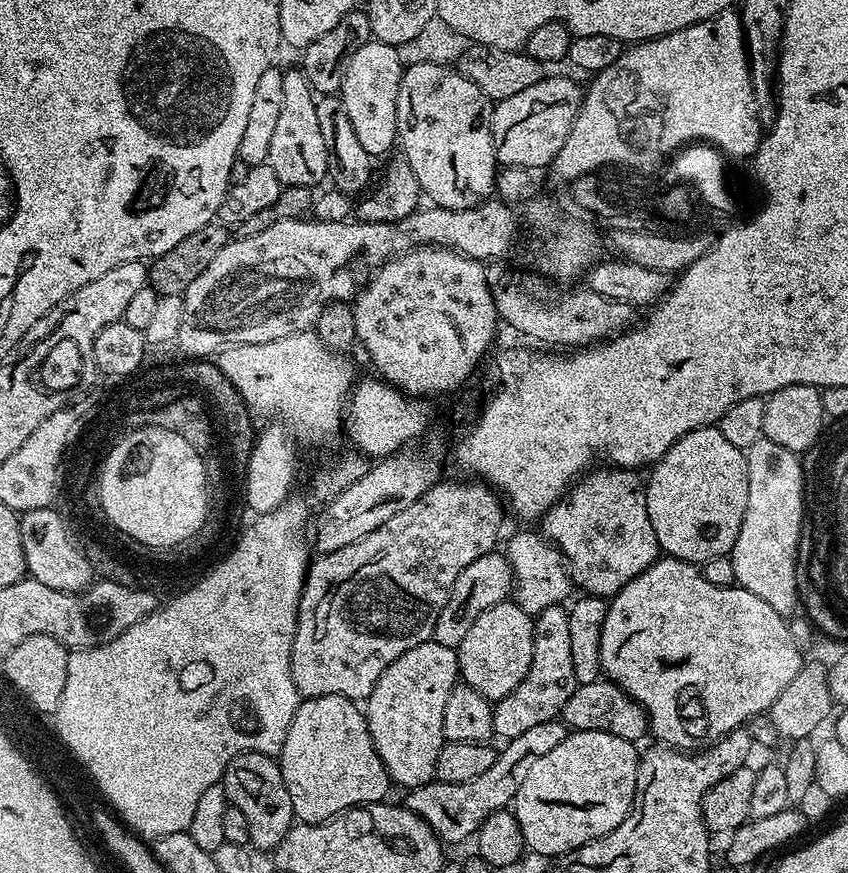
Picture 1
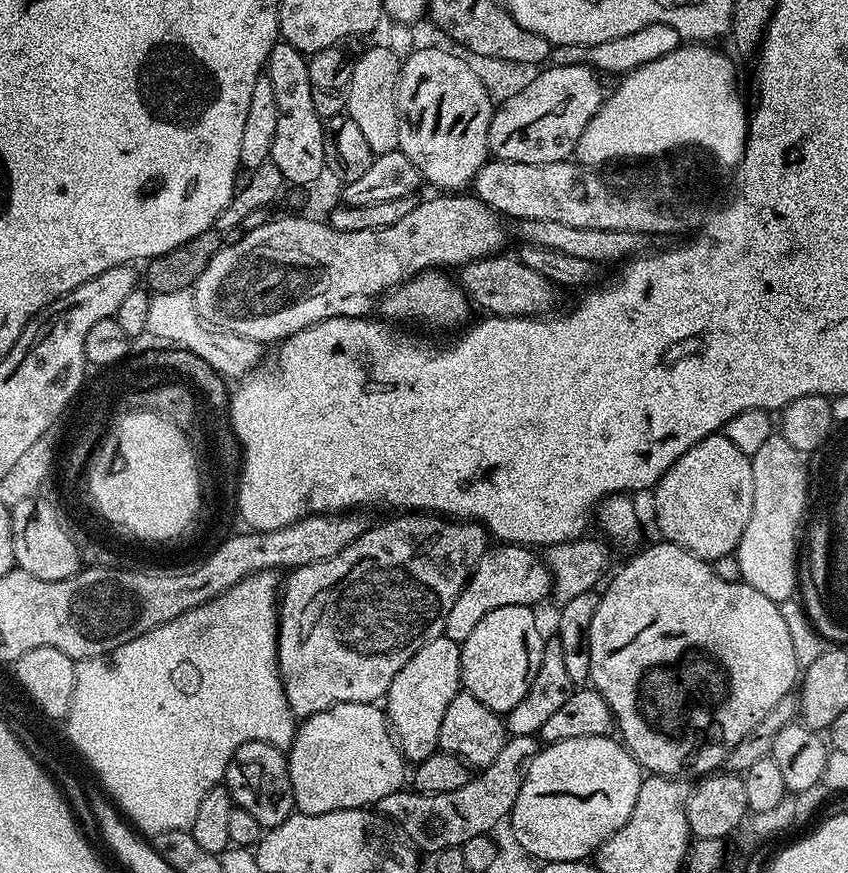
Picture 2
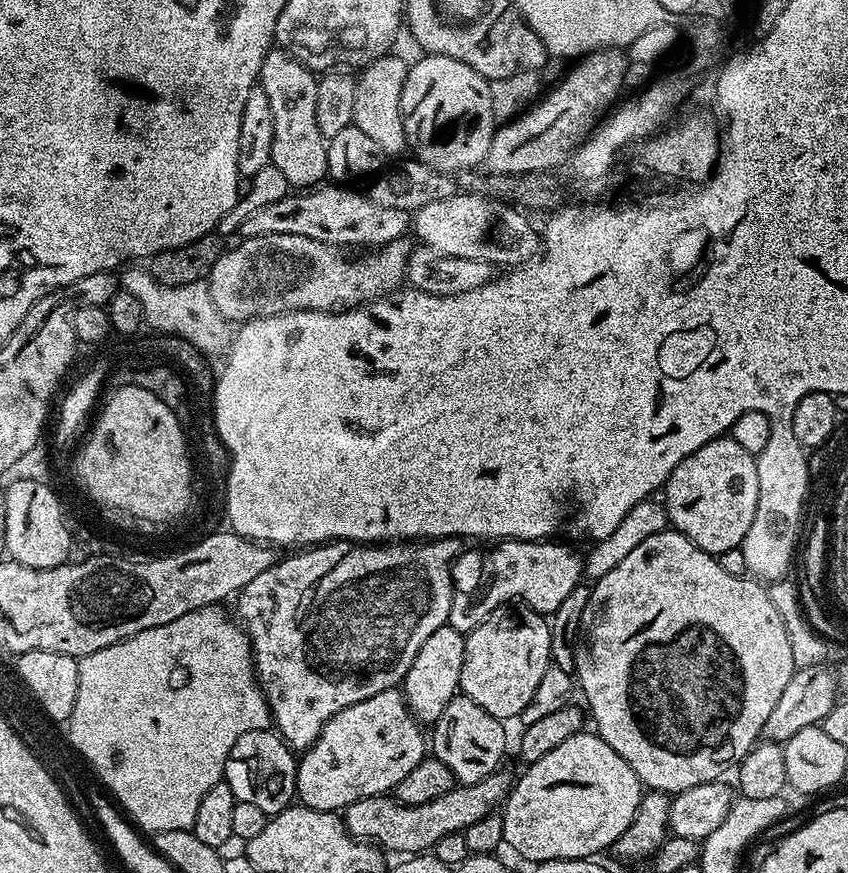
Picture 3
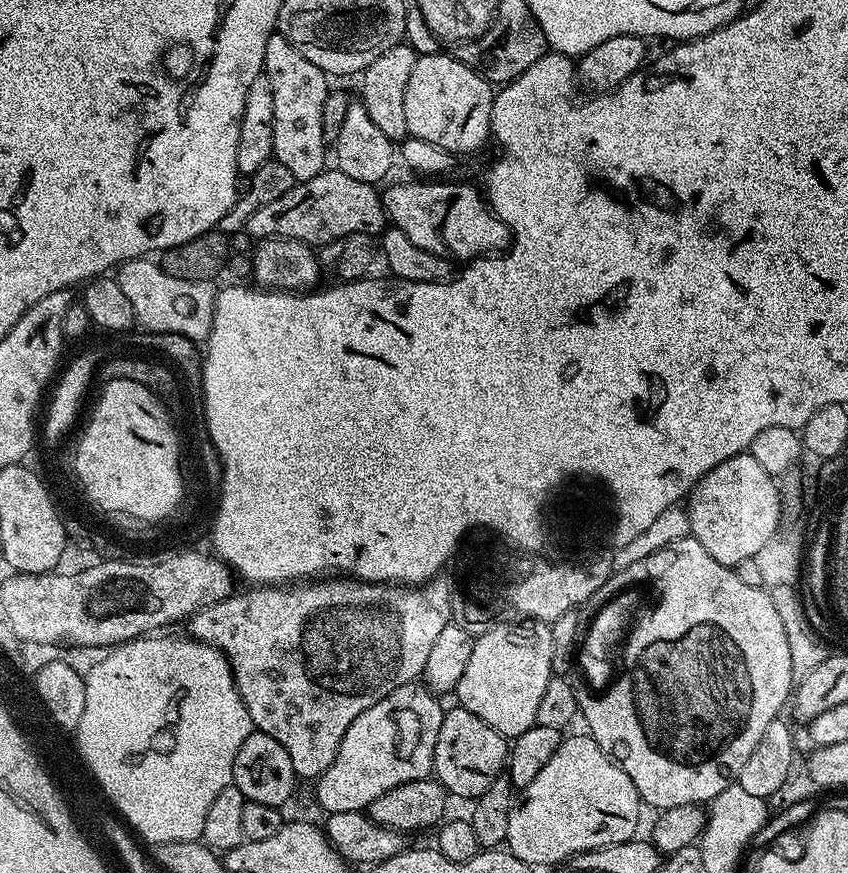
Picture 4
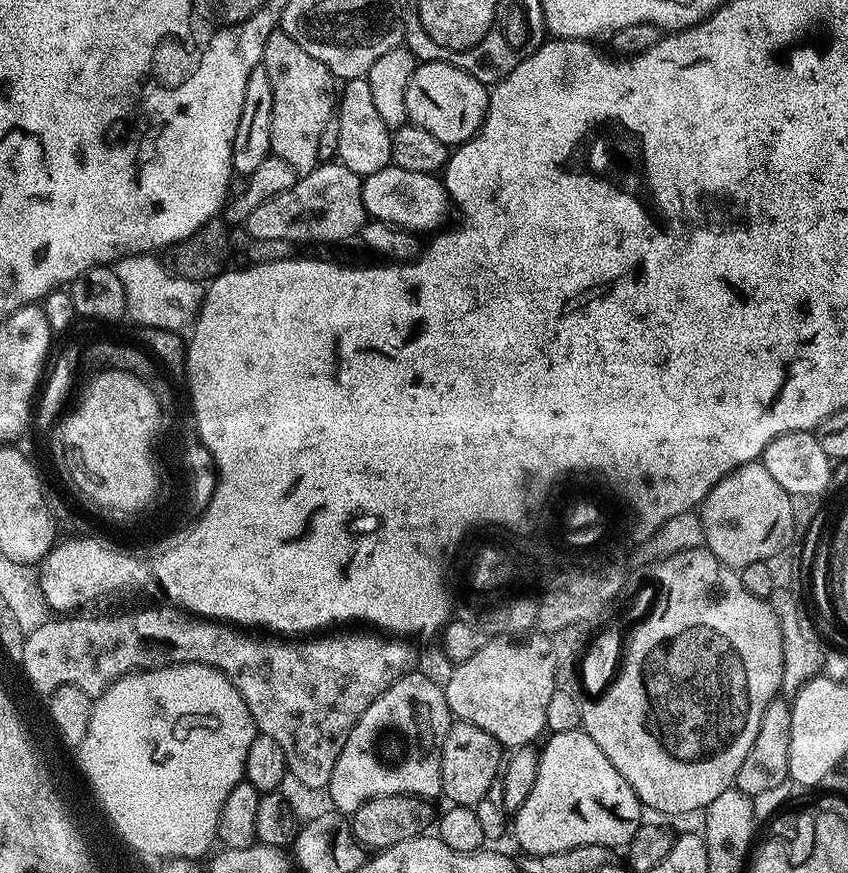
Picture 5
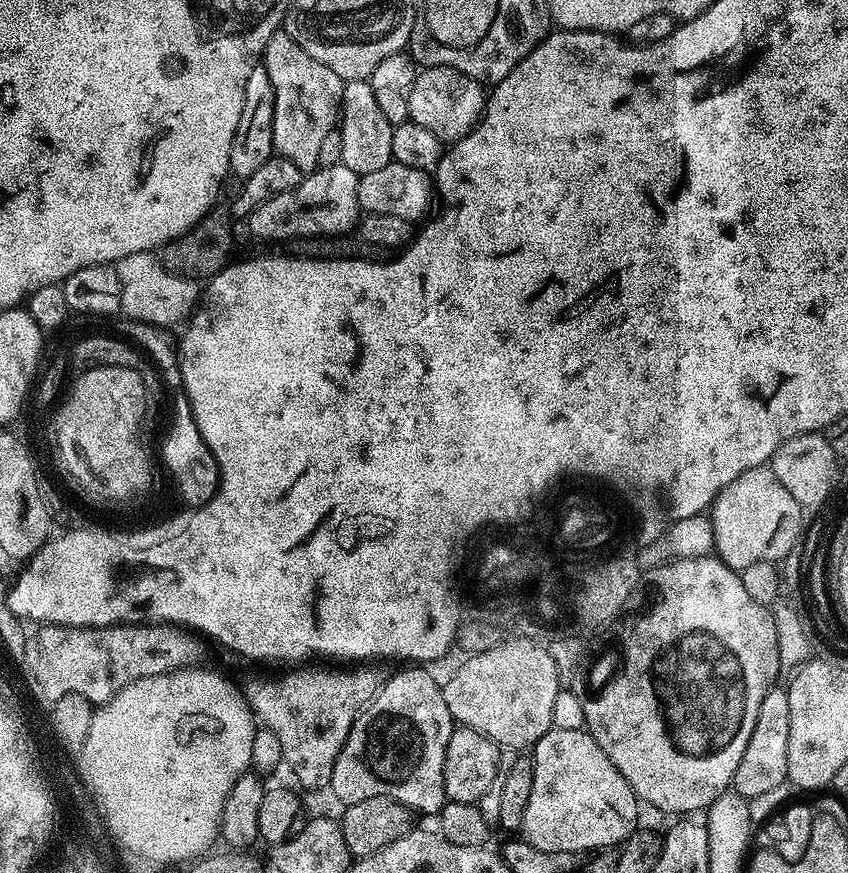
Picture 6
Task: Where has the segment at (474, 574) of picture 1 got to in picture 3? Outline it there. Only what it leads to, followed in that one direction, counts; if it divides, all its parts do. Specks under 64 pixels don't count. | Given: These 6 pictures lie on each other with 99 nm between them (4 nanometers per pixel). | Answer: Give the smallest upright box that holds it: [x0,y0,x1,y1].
[447,540,586,634]

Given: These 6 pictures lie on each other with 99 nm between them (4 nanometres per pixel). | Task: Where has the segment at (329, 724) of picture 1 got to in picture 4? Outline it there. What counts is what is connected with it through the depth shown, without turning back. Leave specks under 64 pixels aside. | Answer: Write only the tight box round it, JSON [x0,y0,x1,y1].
[314,683,445,813]

